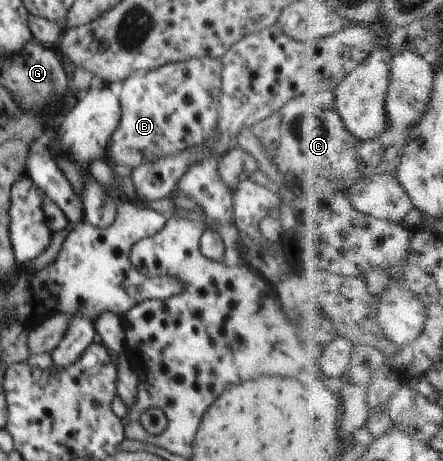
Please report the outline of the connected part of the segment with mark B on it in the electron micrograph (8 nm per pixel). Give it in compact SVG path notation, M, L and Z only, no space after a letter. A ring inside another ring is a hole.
M191 58L166 64L160 70L148 74L136 72L128 80L125 79L119 98L121 119L111 136L106 157L112 159L116 165L125 164L134 170L146 161L155 161L157 158L173 155L175 152L207 141L220 126L218 106L221 99L222 69L223 64L218 58Z

